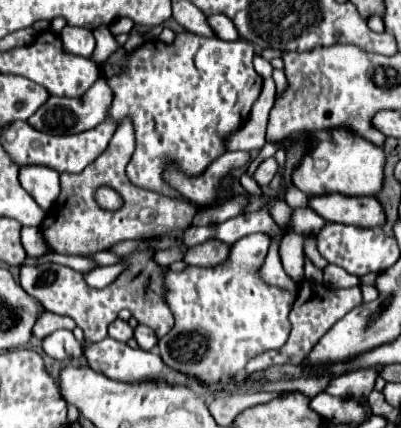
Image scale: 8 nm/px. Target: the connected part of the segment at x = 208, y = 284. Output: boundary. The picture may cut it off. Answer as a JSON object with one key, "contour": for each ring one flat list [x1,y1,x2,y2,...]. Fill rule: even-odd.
{"contour":[[249,234,247,238,241,238,233,244,229,258,215,266,215,268,199,268,189,266,183,272,167,272,165,286,167,286,167,304,175,316,175,326,169,330,167,336,159,340,161,358,171,368,185,372,189,376,197,376,199,380,207,384,217,384,221,380,229,380,245,370,247,362,273,348,281,348,287,342,291,324,287,320,287,314,293,306,293,296,281,288,267,286,257,270,265,260,267,248,271,244,271,238,267,234]]}

